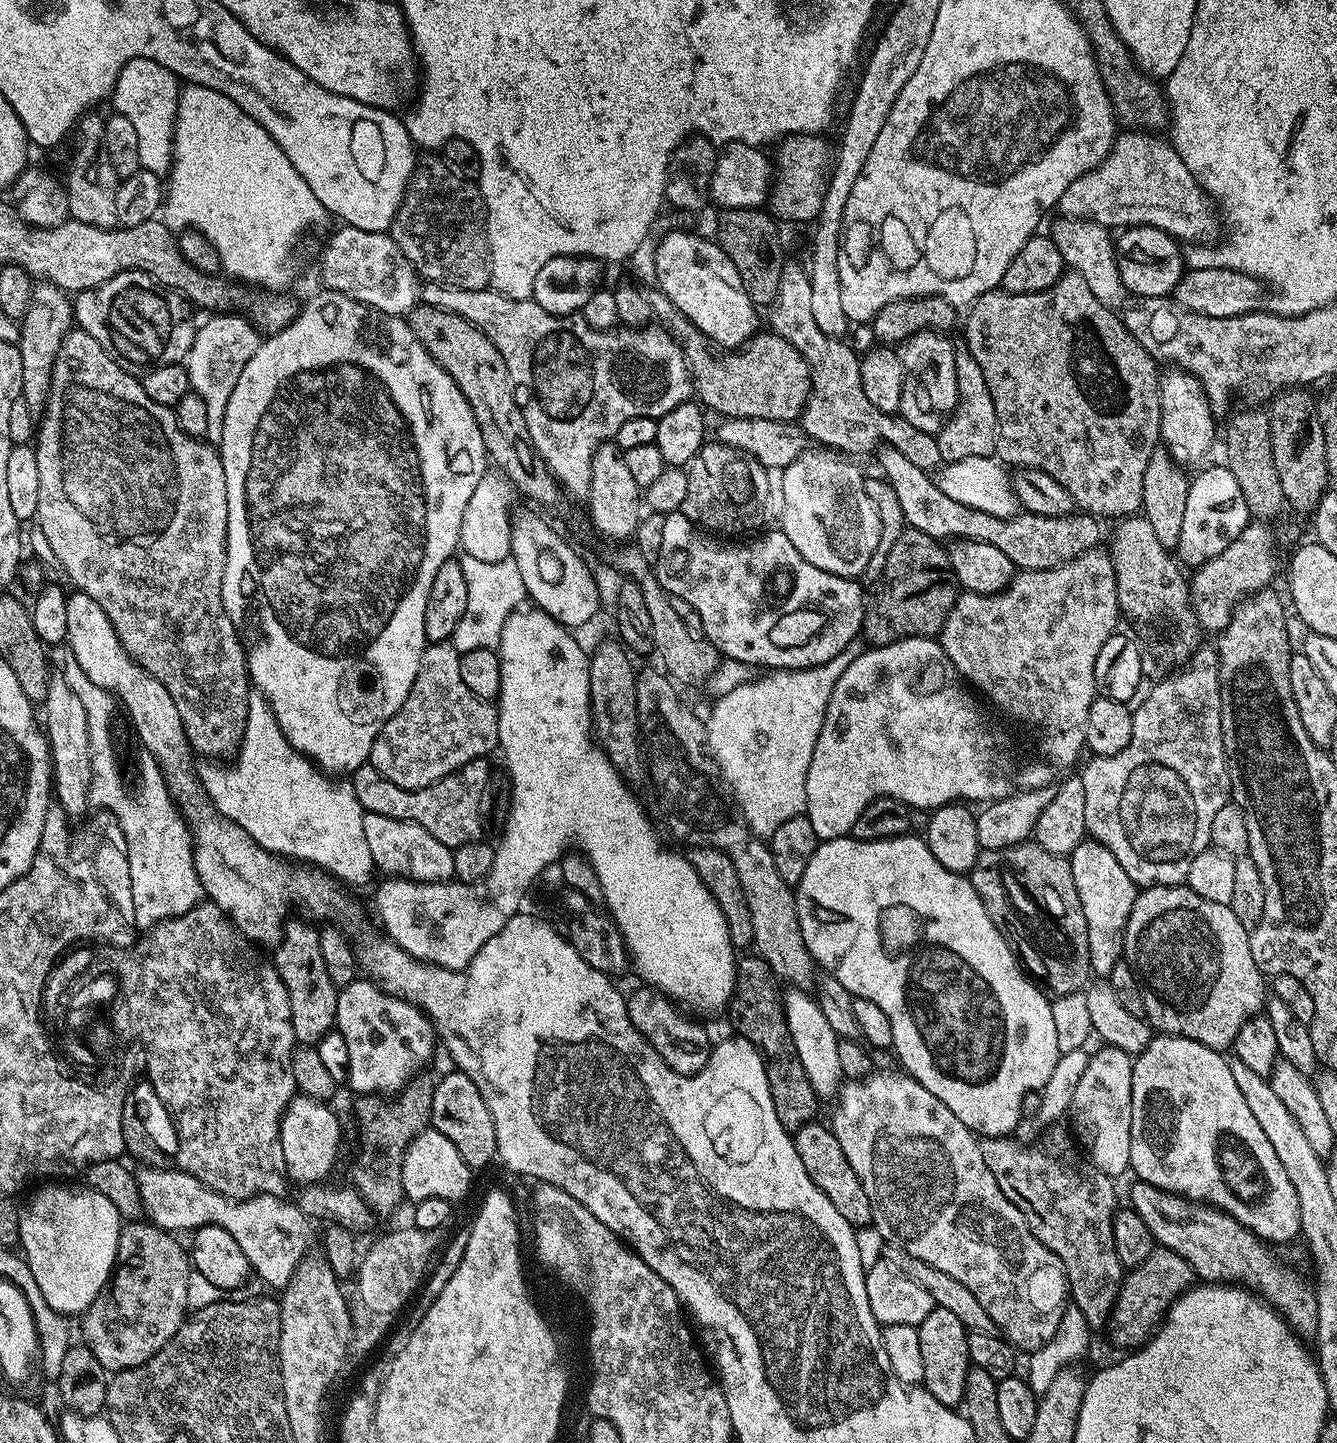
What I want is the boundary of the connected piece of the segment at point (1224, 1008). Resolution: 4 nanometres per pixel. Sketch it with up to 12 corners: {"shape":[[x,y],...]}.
{"shape":[[1137,891],[1123,959],[1157,1033],[1223,1053],[1266,977],[1227,904]]}

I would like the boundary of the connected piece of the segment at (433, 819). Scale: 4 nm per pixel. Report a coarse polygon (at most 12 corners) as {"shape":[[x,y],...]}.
{"shape":[[487,759],[403,788],[369,762],[350,783],[365,812],[414,822],[454,849],[485,835]]}

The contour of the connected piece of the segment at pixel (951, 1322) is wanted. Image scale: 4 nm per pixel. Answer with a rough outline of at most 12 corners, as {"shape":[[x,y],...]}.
{"shape":[[932,1307],[918,1325],[922,1387],[964,1403],[968,1329]]}

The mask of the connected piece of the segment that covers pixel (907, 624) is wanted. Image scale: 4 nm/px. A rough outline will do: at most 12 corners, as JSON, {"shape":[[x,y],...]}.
{"shape":[[906,527],[864,606],[881,648],[939,637],[958,595],[945,545]]}

